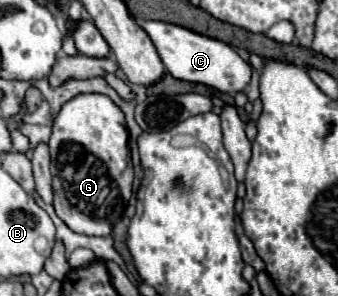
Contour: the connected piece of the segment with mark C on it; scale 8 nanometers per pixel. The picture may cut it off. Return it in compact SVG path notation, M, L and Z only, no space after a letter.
M142 21L140 25L150 35L160 59L164 61L166 71L172 77L190 81L190 83L202 83L202 85L214 87L222 93L238 93L248 87L248 83L252 79L252 65L248 61L244 61L228 43L200 35L196 31L190 31L190 29L174 25L174 23Z

